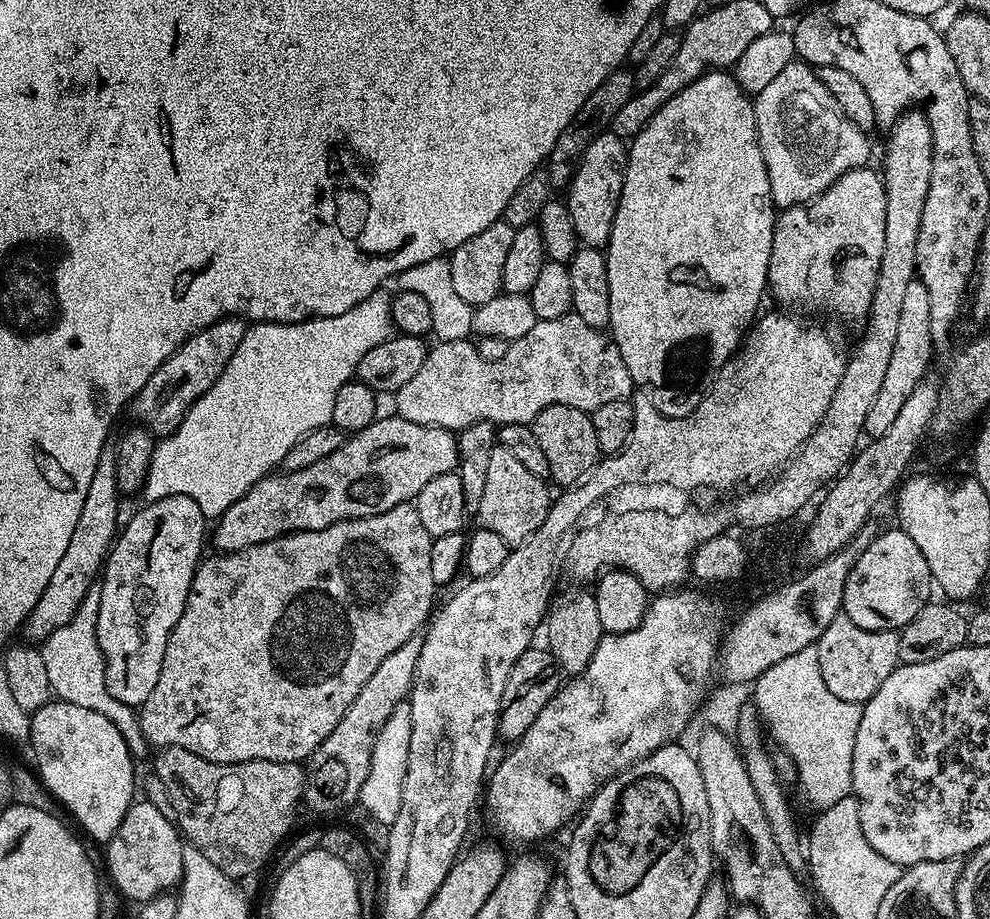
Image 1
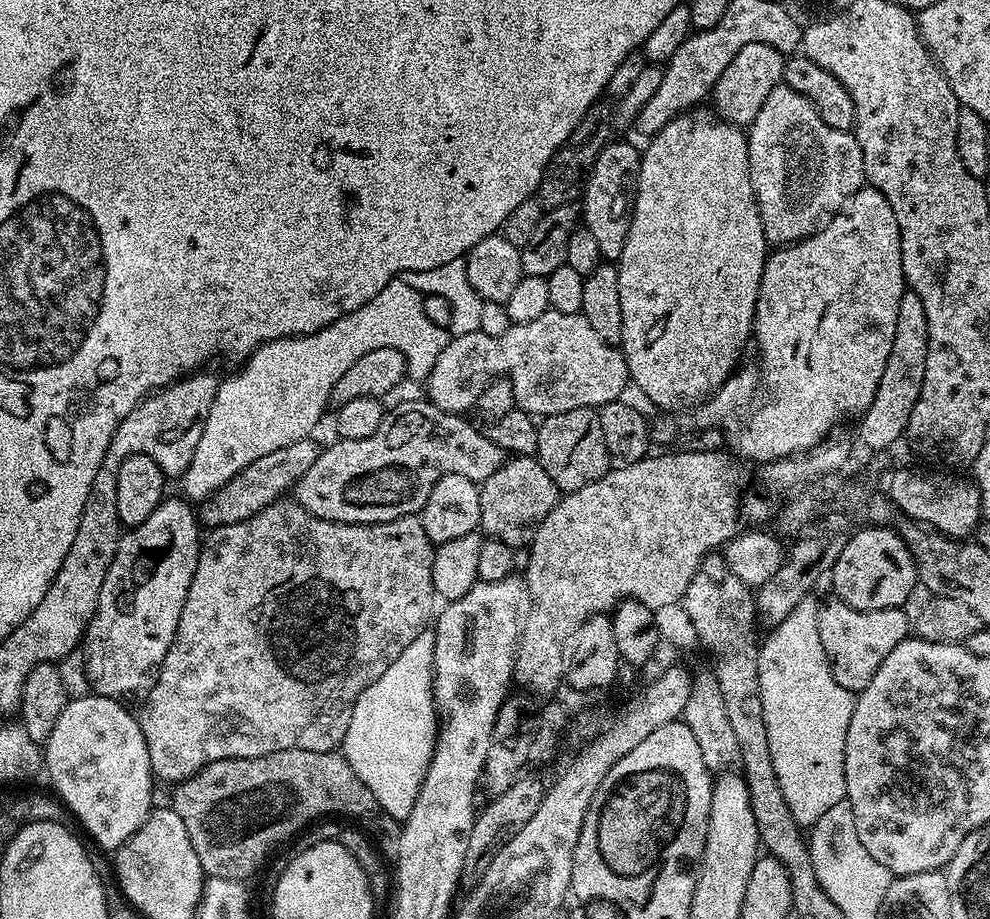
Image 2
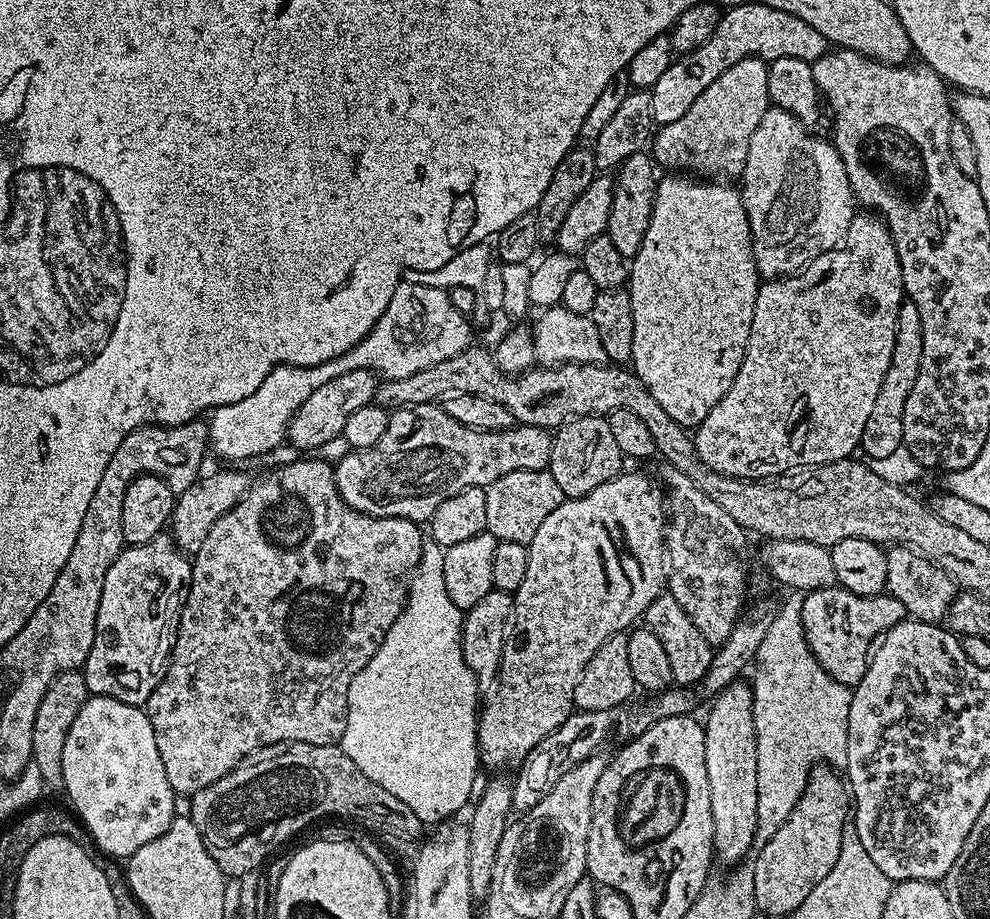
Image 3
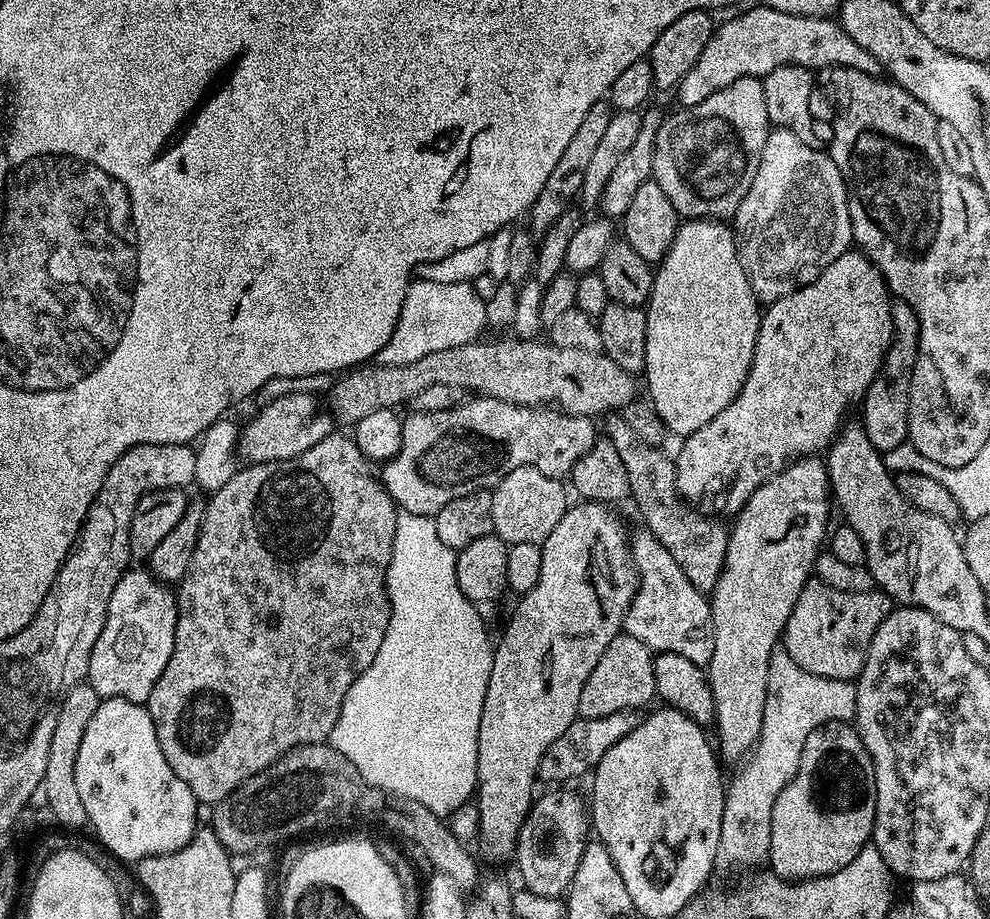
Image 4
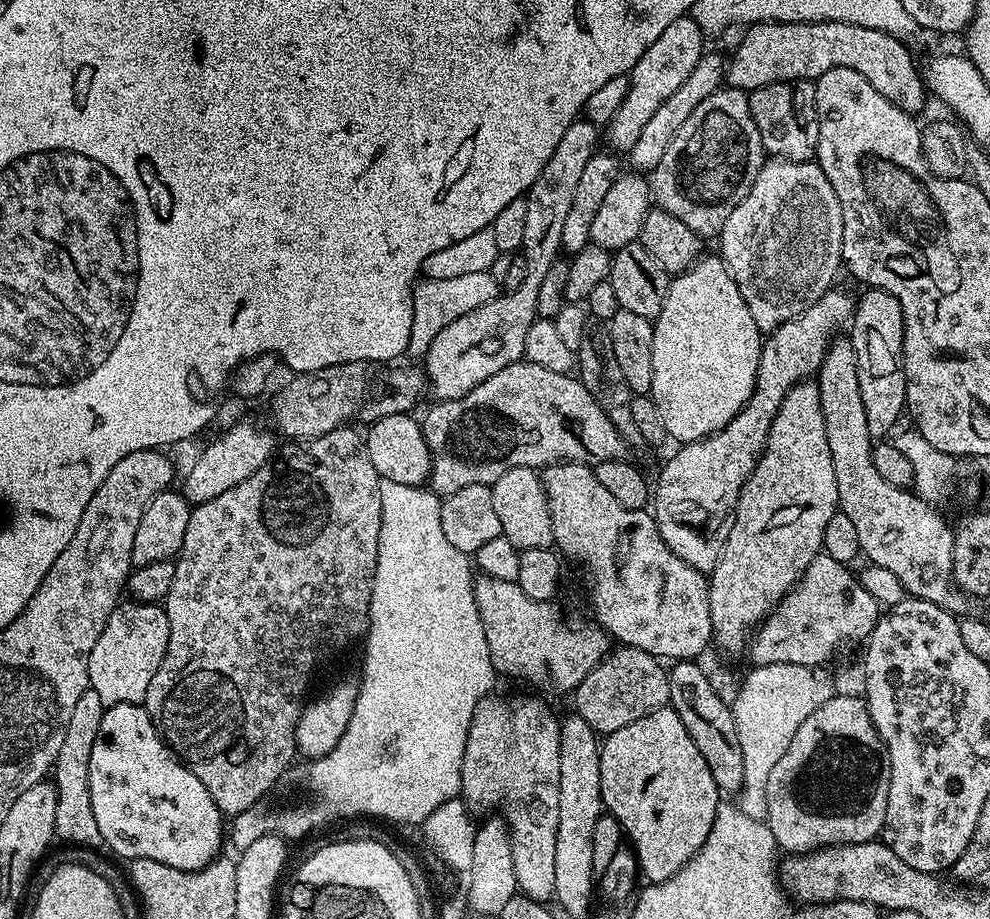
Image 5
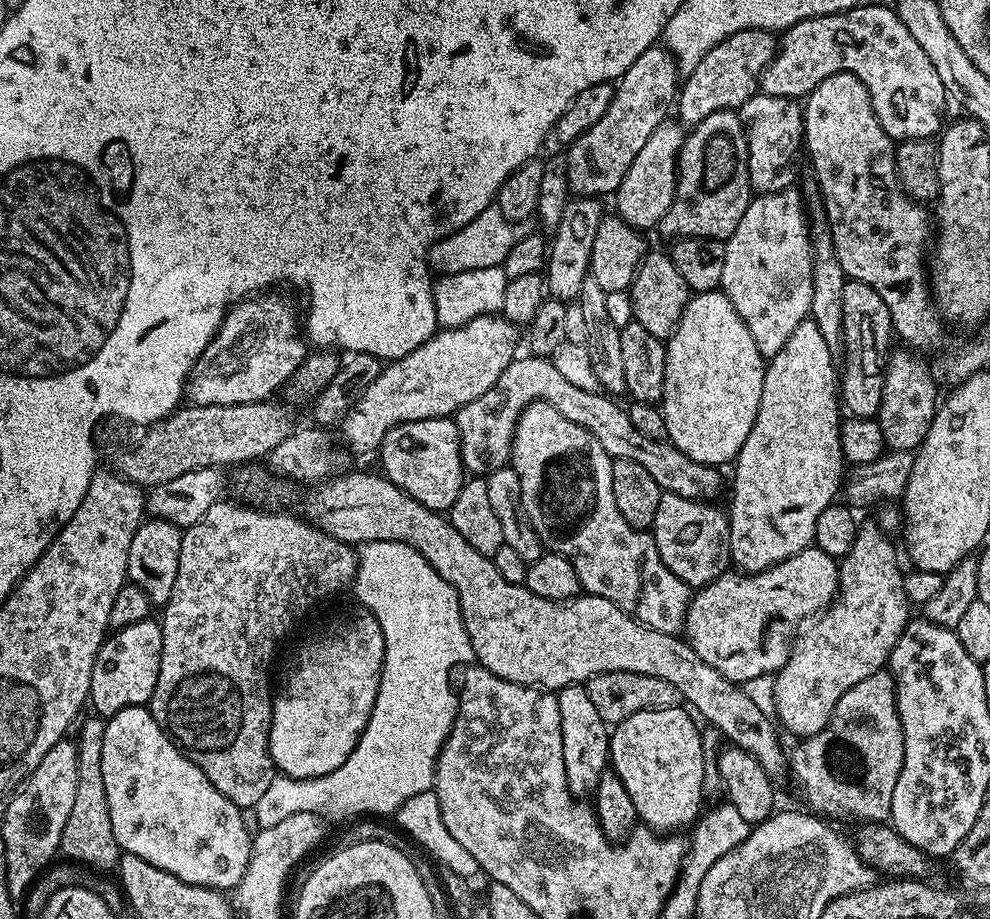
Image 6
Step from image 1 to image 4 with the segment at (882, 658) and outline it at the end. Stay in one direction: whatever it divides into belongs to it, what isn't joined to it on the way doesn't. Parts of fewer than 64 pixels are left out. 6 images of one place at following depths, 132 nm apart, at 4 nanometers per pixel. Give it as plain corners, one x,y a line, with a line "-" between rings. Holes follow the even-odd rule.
809,582
802,594
798,594
798,602
784,627
783,651
788,652
802,670
810,670
810,674
855,681
864,665
872,635
893,607
893,601
879,590
847,593
821,582

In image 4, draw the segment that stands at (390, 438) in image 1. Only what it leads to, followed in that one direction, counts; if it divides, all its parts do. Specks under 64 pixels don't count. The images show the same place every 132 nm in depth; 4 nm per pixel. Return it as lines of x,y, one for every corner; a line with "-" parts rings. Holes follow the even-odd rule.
477,395
463,402
457,402
446,410
437,412
412,412
402,420
402,446
395,458
383,465
382,483
397,509
410,516
435,517
446,502
462,498
471,492
495,488
510,470
530,466
542,470
542,474
564,478
572,471
576,460
590,450
598,439
598,433
587,416
571,416
551,406
511,404
498,398

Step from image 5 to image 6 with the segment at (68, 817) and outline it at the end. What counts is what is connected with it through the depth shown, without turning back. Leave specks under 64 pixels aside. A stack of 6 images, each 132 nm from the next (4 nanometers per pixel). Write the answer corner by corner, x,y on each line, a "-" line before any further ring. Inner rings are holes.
99,714
85,715
79,721
80,736
75,737
78,750
78,790
74,790
74,807
66,827
62,829
60,852
69,861
93,870
115,869
121,858
120,847
110,827
110,806
106,806
106,788
102,786
102,738
106,734
105,717

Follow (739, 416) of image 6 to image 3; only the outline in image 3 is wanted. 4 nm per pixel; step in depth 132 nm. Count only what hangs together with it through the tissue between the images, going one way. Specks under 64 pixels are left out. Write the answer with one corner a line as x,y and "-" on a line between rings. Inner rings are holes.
668,174
656,185
656,197
654,198
654,210
650,214
650,226
646,226
646,238
642,238
642,246
638,246
638,254
631,257
628,269
628,283
626,291
630,298
630,310
634,310
634,350
630,361
631,371
650,390
654,402
674,418
683,428
695,430
700,423
722,402
726,390
738,378
738,366
742,366
742,358
746,354
746,342
750,338
750,322
754,322
754,302
758,298
758,290
762,283
762,277
756,270
756,263
752,257
752,235
750,234
750,222
746,218
744,198
739,187
731,188
728,182
701,182
699,179
689,179
684,174

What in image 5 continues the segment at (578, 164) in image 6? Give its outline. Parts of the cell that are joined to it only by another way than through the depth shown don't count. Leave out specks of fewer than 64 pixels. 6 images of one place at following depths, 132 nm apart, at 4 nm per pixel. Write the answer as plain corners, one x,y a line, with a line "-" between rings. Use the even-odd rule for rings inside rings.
691,15
679,16
662,34
658,34
658,39
652,43
650,50
638,58
638,62
632,67
628,76
628,89
626,90
626,102
614,114
614,118
606,125
608,140
617,148
615,151
620,154
631,152
632,147
638,142
642,130
646,127
646,122
654,118
654,112
686,78
690,78
690,70
698,66
698,62
704,57
706,51
706,33
698,26
698,22
693,20
-
620,151
620,152
619,152

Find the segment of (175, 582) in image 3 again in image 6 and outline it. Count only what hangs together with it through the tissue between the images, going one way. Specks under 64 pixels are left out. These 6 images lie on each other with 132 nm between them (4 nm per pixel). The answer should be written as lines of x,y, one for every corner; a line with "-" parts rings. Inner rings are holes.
149,618
115,629
96,655
90,682
91,707
96,707
93,709
107,718
118,714
118,710
147,705
158,682
158,666
161,662
162,630
155,619

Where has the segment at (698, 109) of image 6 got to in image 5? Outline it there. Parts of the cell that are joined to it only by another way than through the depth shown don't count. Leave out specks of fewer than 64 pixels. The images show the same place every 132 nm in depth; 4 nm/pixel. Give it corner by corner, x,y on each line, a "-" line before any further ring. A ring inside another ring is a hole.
712,50
705,51
698,66
694,66
694,70
690,70
690,78
686,78
686,82
682,82
682,86
678,86
678,90
674,90
674,94
670,94
670,98
666,98
666,102
662,102
662,106
658,106
658,110
654,112
654,118
650,118
650,122
646,122
646,127
642,130
638,142
634,144
631,152
627,153
626,160
636,167
633,169
637,173
651,173
652,169
658,166
658,162
662,162
662,154
666,154
666,146
672,141
672,135
682,126
682,122
686,122
686,118
690,118
690,114
694,114
694,110
698,110
698,106
703,100
710,98
710,94
714,94
722,87
725,80
725,57
720,57

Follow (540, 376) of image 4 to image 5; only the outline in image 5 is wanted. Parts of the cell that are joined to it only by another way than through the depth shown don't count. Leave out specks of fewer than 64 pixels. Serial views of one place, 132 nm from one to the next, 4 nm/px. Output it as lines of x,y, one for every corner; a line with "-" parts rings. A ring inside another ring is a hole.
346,362
293,375
292,381
272,400
271,427
281,437
289,436
287,439
292,442
322,438
330,430
345,427
368,392
368,368
365,362

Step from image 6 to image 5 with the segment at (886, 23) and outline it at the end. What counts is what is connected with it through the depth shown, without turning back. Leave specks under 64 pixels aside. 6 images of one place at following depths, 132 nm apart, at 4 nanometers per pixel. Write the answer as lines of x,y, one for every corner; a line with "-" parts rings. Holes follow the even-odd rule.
823,20
817,24
753,24
732,52
726,64
726,84
753,92
774,82
816,81
831,68
858,70
882,98
903,112
920,114
926,103
926,85
921,69
916,68
913,49
888,32
870,26

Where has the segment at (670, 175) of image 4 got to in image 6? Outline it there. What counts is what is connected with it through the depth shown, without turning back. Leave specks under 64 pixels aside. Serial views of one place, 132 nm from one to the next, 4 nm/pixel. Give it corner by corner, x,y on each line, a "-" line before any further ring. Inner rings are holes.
735,111
715,112
702,122
698,122
685,135
680,148
680,157
676,159
676,193
672,204
660,220
658,232
671,238
686,236
706,236
709,238
727,238
734,234
734,226
742,222
746,206
754,198
750,170
748,169
748,143
744,133
744,124

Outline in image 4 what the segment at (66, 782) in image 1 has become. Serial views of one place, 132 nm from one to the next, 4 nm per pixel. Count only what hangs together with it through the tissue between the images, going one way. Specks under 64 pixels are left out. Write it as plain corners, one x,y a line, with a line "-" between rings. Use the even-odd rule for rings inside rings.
101,699
98,710
94,710
94,718
90,718
90,726
86,726
86,734
82,734
82,746
78,746
78,762
74,762
74,783
78,785
78,794
82,798
82,806
86,806
88,824
90,828
96,831
97,837
95,836
95,839
122,862
139,862
148,856
161,856
162,854
170,854
174,850
182,850
182,846
191,842
192,835
196,833
198,802
194,798
190,786
186,786
186,782
182,782
182,778
178,778
174,774
174,770
170,770
170,762
166,762
166,758
158,746
154,722
144,704
135,704
129,700

